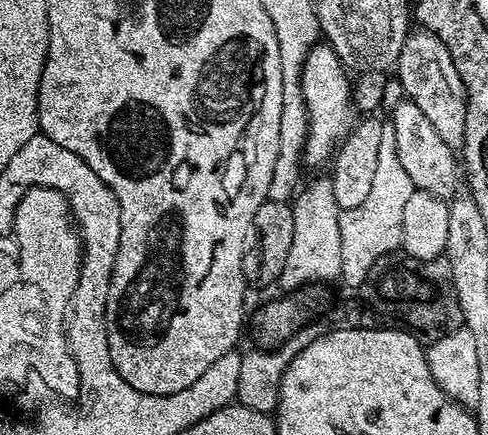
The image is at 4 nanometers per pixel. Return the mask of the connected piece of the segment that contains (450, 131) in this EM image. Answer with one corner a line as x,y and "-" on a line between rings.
414,29
398,51
398,83
406,94
403,96
416,104
424,117
428,117
432,129
440,135
440,141
450,148
461,148
466,120
466,87
460,81
460,73
444,41
436,38
431,31

